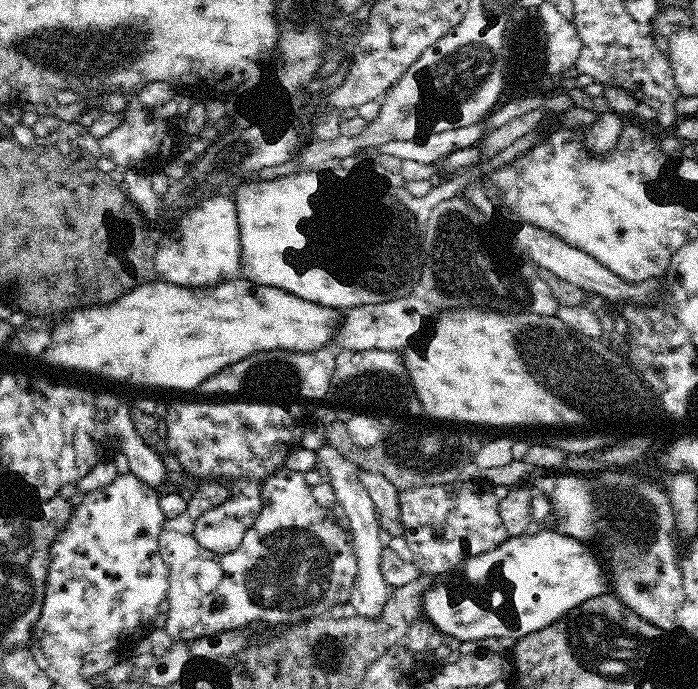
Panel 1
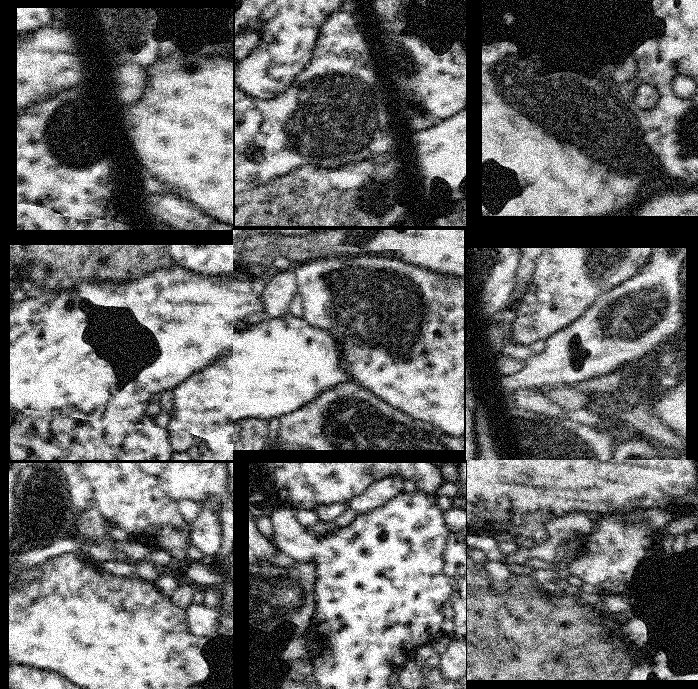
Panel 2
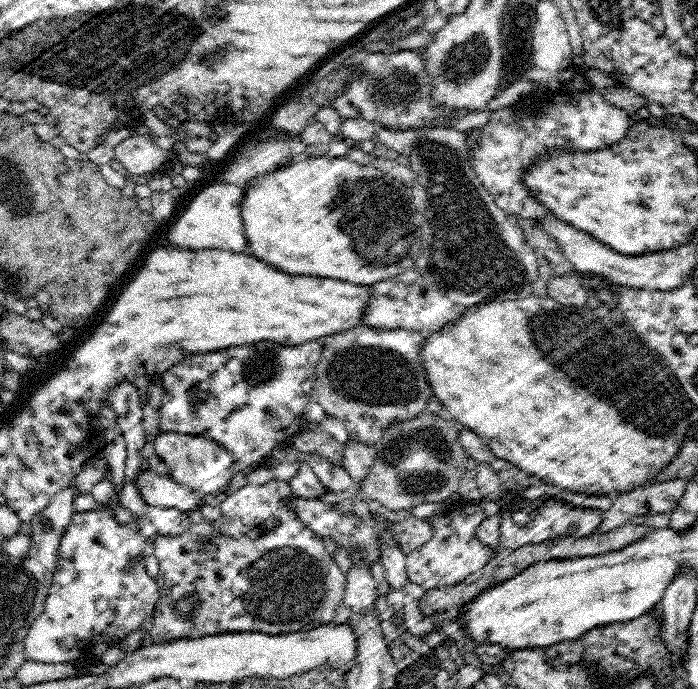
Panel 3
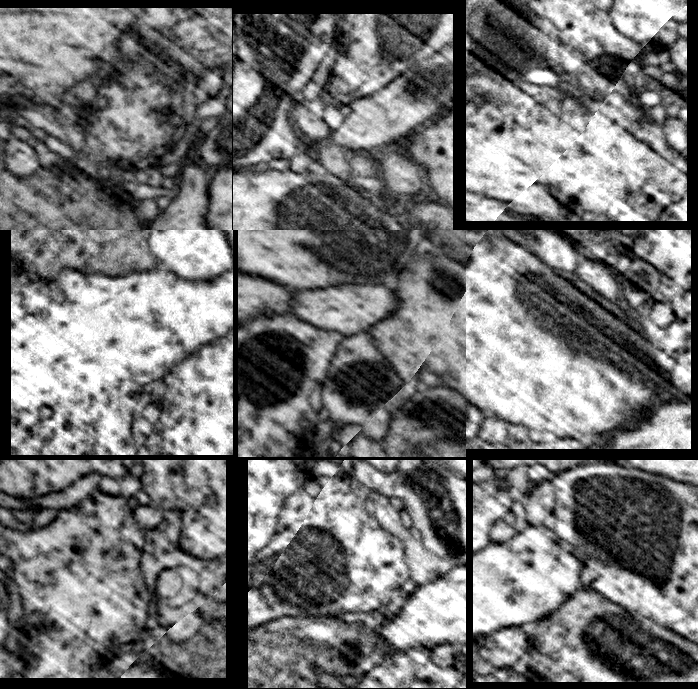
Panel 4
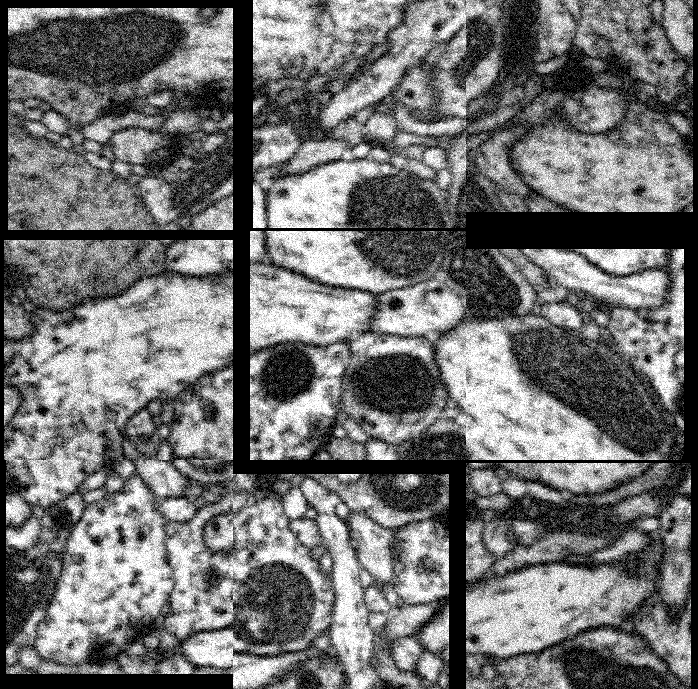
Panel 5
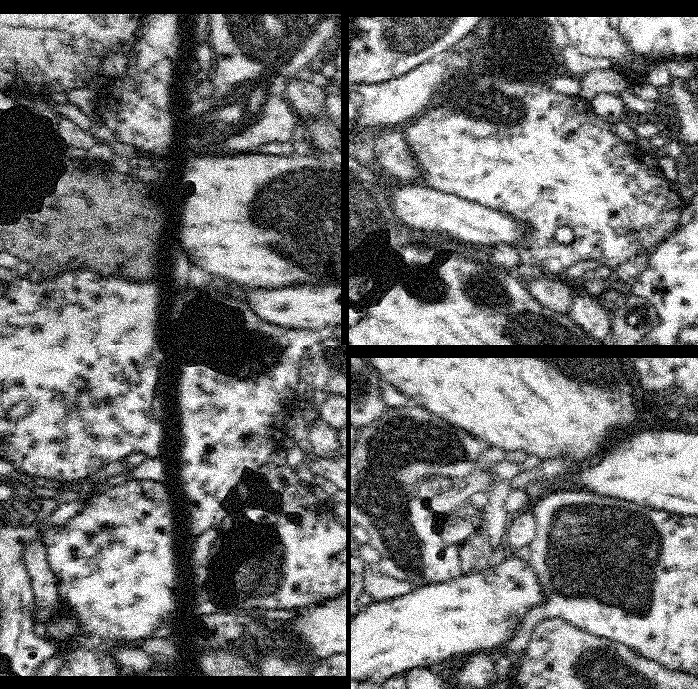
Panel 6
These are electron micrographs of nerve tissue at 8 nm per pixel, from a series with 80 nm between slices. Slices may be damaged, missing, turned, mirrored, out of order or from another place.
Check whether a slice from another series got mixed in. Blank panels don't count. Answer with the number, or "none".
none

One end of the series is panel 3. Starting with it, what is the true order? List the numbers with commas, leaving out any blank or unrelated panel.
3, 5, 1, 2, 4, 6

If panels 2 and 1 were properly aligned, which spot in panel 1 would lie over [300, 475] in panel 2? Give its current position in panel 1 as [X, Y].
[26, 449]

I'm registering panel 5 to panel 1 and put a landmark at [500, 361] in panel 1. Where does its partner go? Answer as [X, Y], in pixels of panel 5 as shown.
[487, 357]

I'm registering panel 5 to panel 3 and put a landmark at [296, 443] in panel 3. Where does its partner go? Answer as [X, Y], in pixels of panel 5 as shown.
[321, 453]

